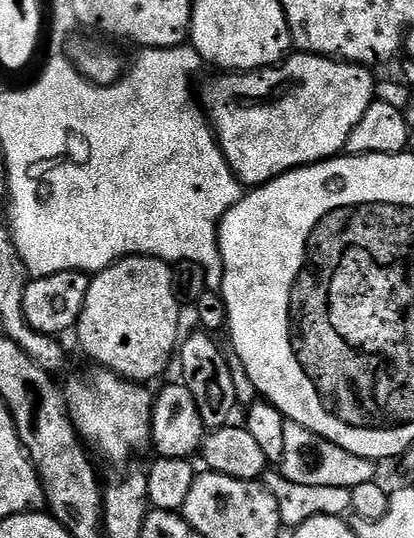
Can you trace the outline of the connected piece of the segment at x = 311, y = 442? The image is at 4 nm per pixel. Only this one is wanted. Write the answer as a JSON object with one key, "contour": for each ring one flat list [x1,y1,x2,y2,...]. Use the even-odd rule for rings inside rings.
{"contour":[[287,420,284,424,283,454,280,473,289,481,304,486,337,486,351,489,374,481,378,475,374,459,353,456,331,441,309,432,305,427]]}

